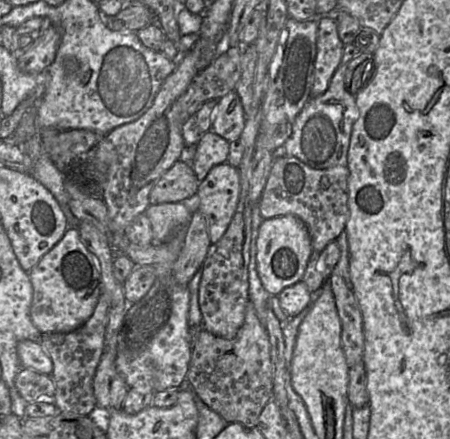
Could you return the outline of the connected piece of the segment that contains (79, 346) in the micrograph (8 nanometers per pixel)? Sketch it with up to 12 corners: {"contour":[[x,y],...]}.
{"contour":[[108,304],[67,333],[42,334],[58,412],[89,416]]}

